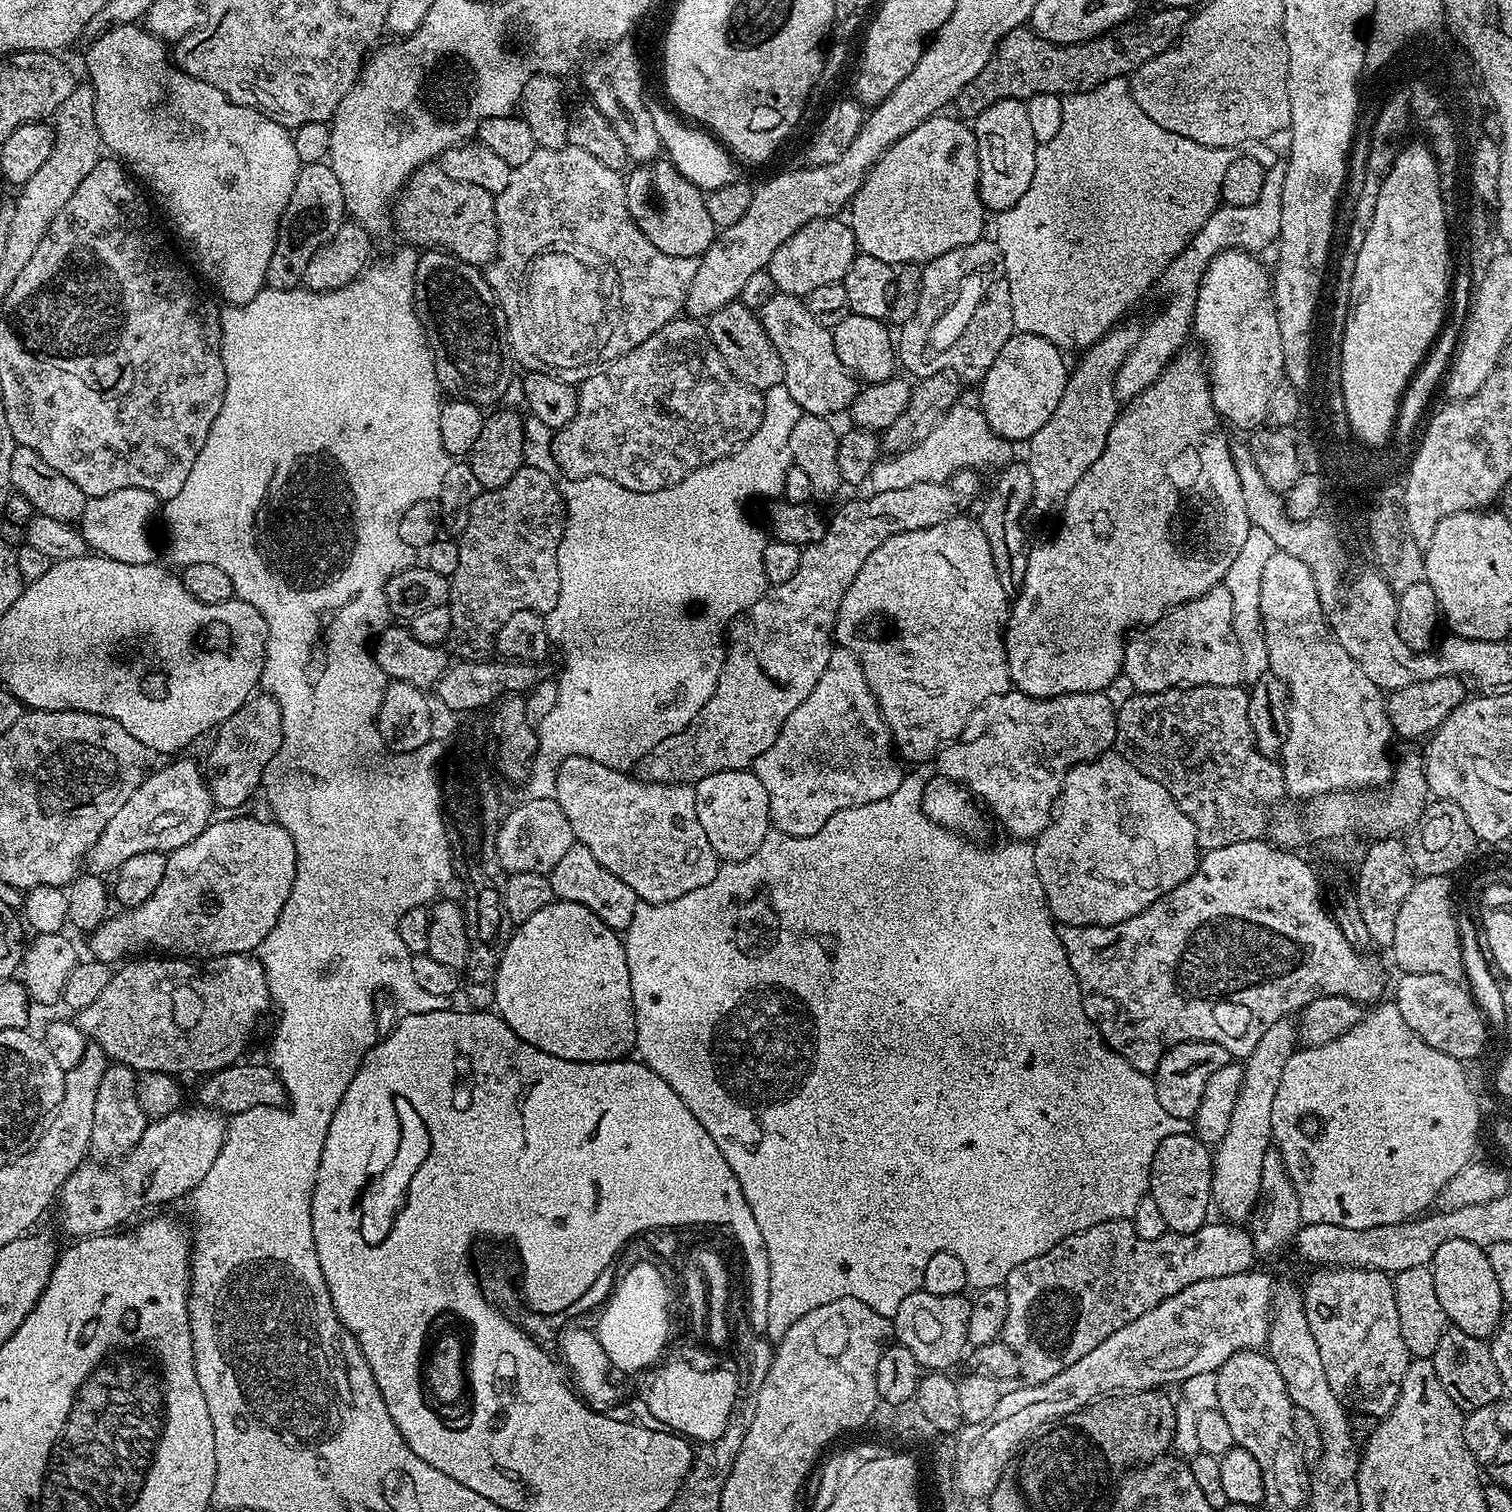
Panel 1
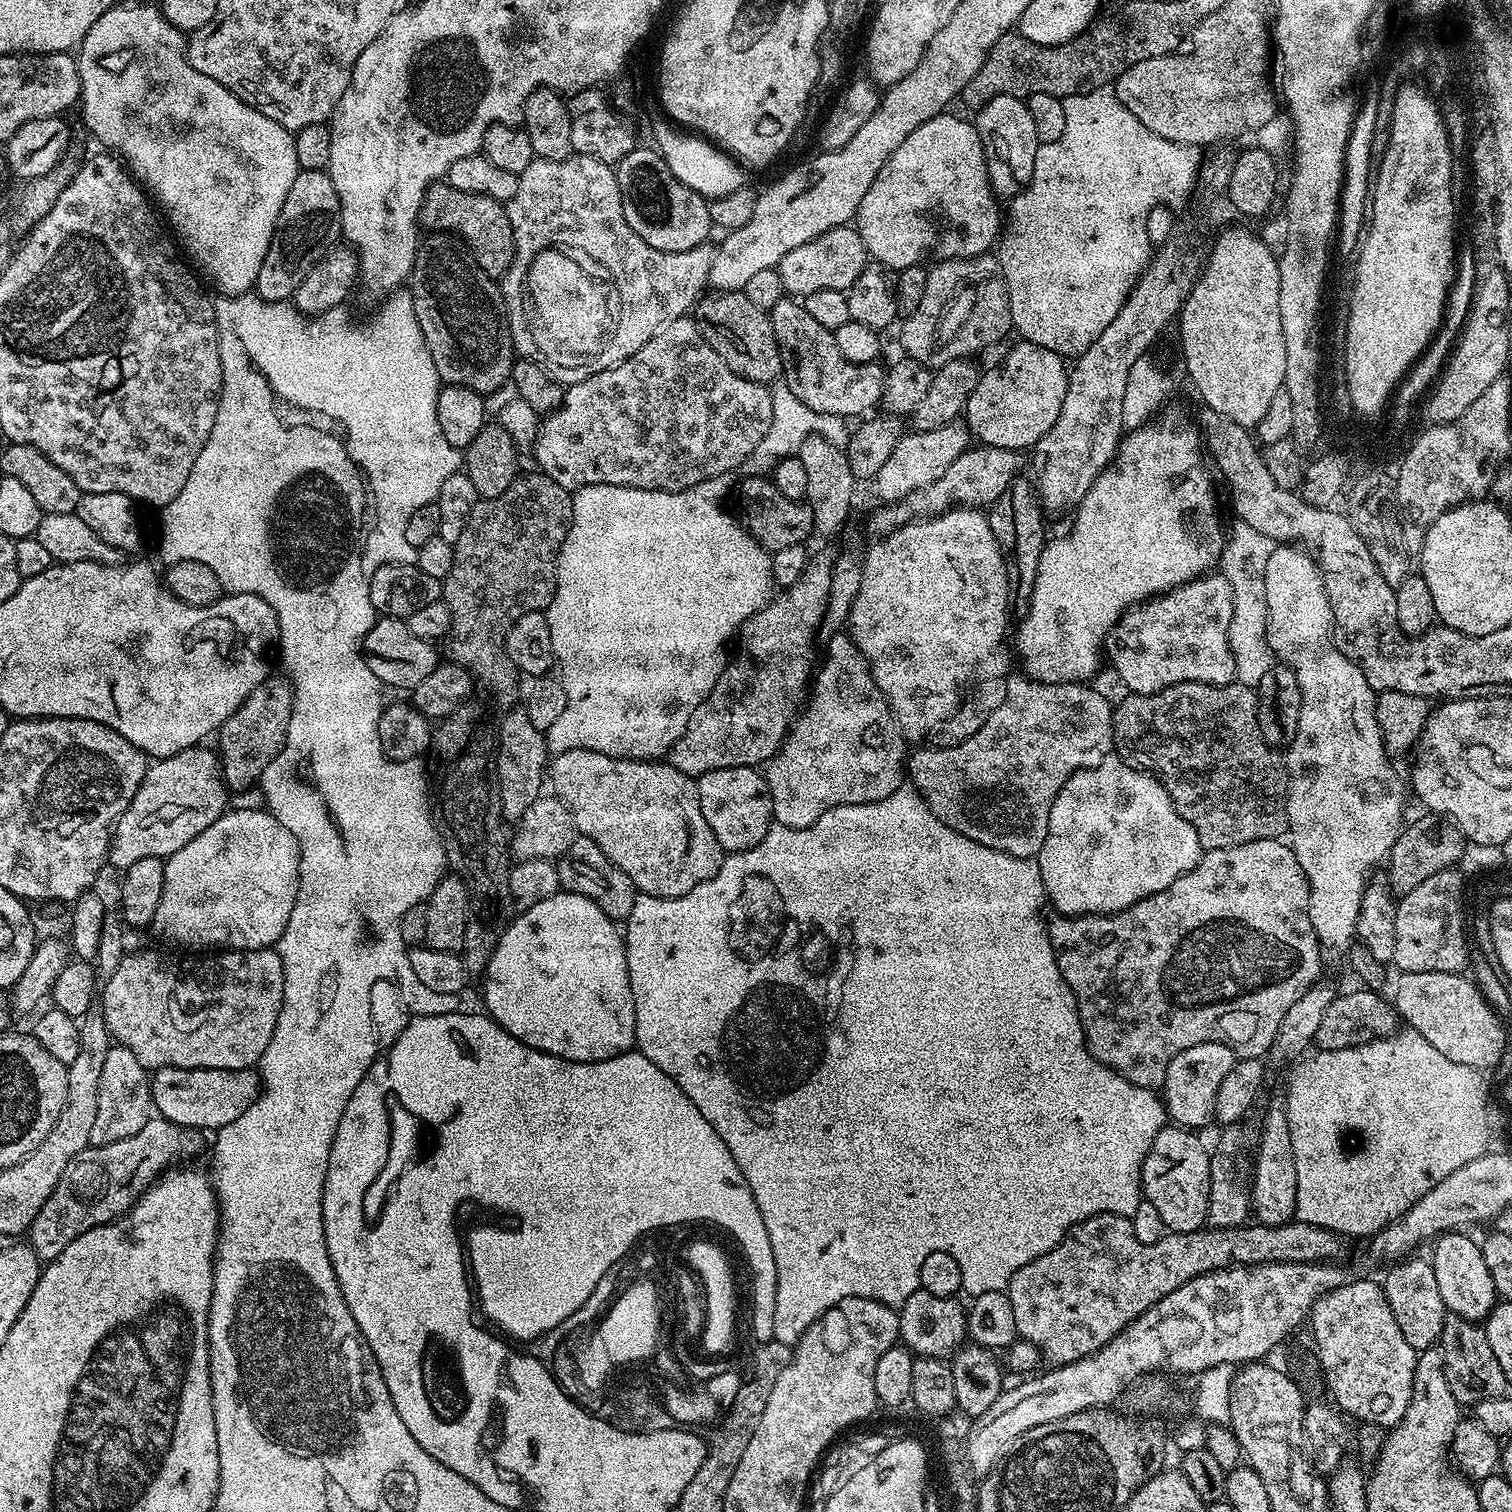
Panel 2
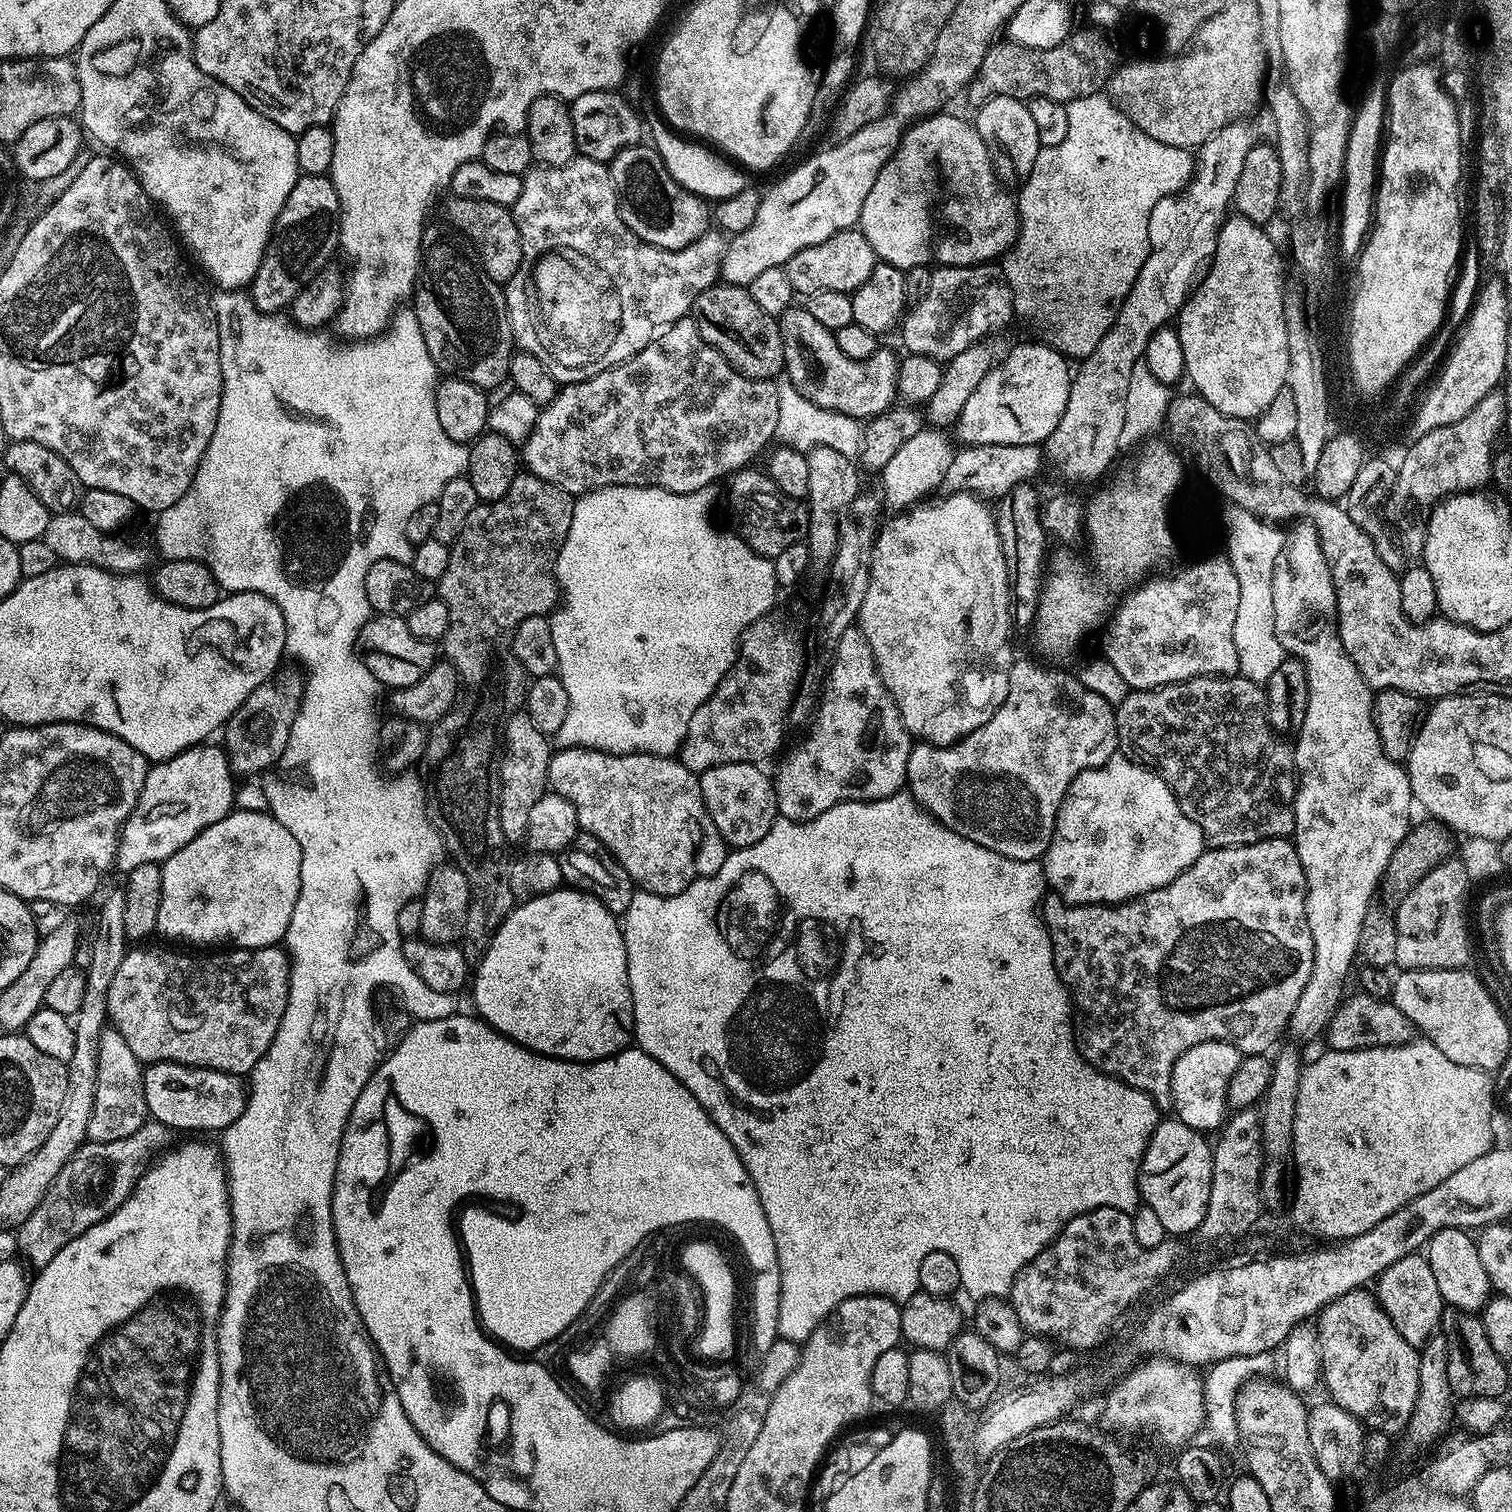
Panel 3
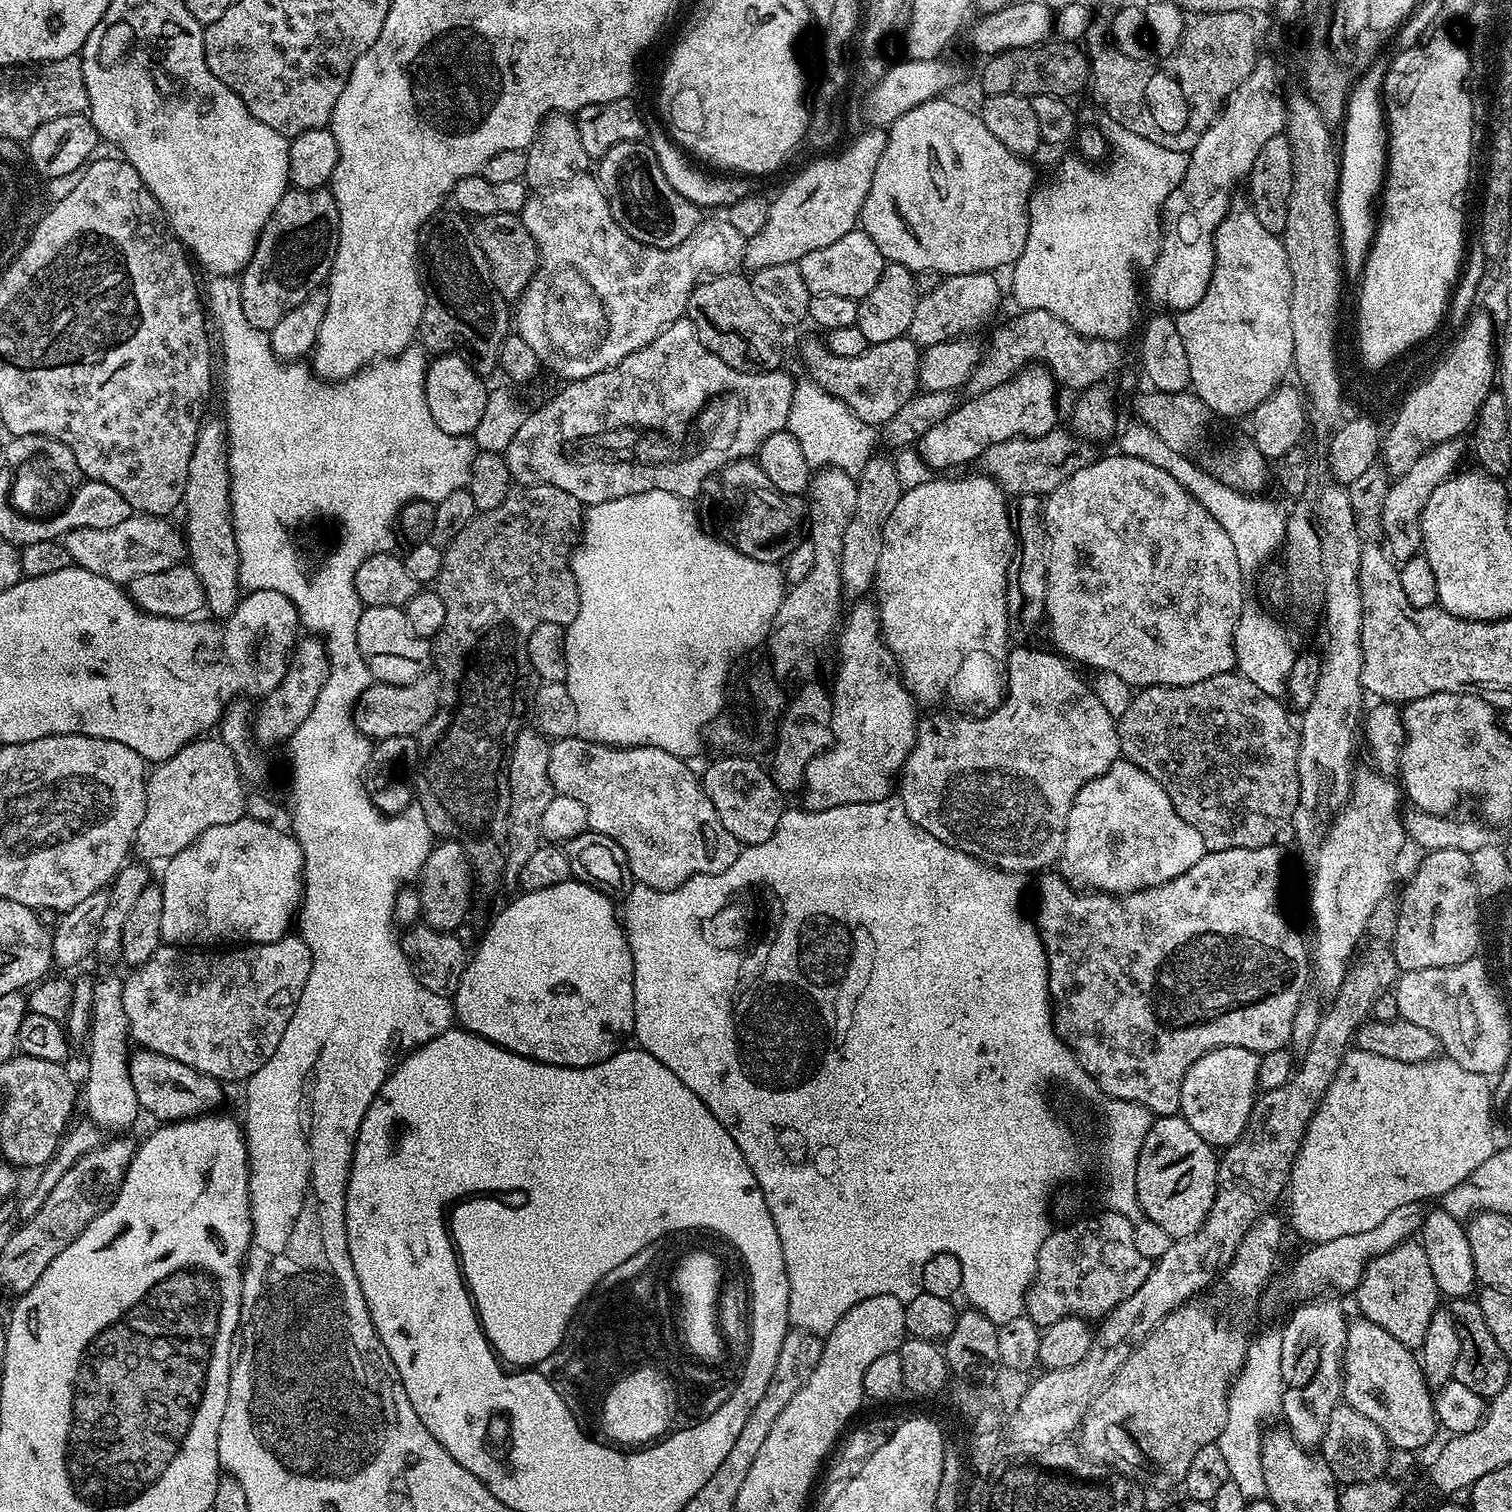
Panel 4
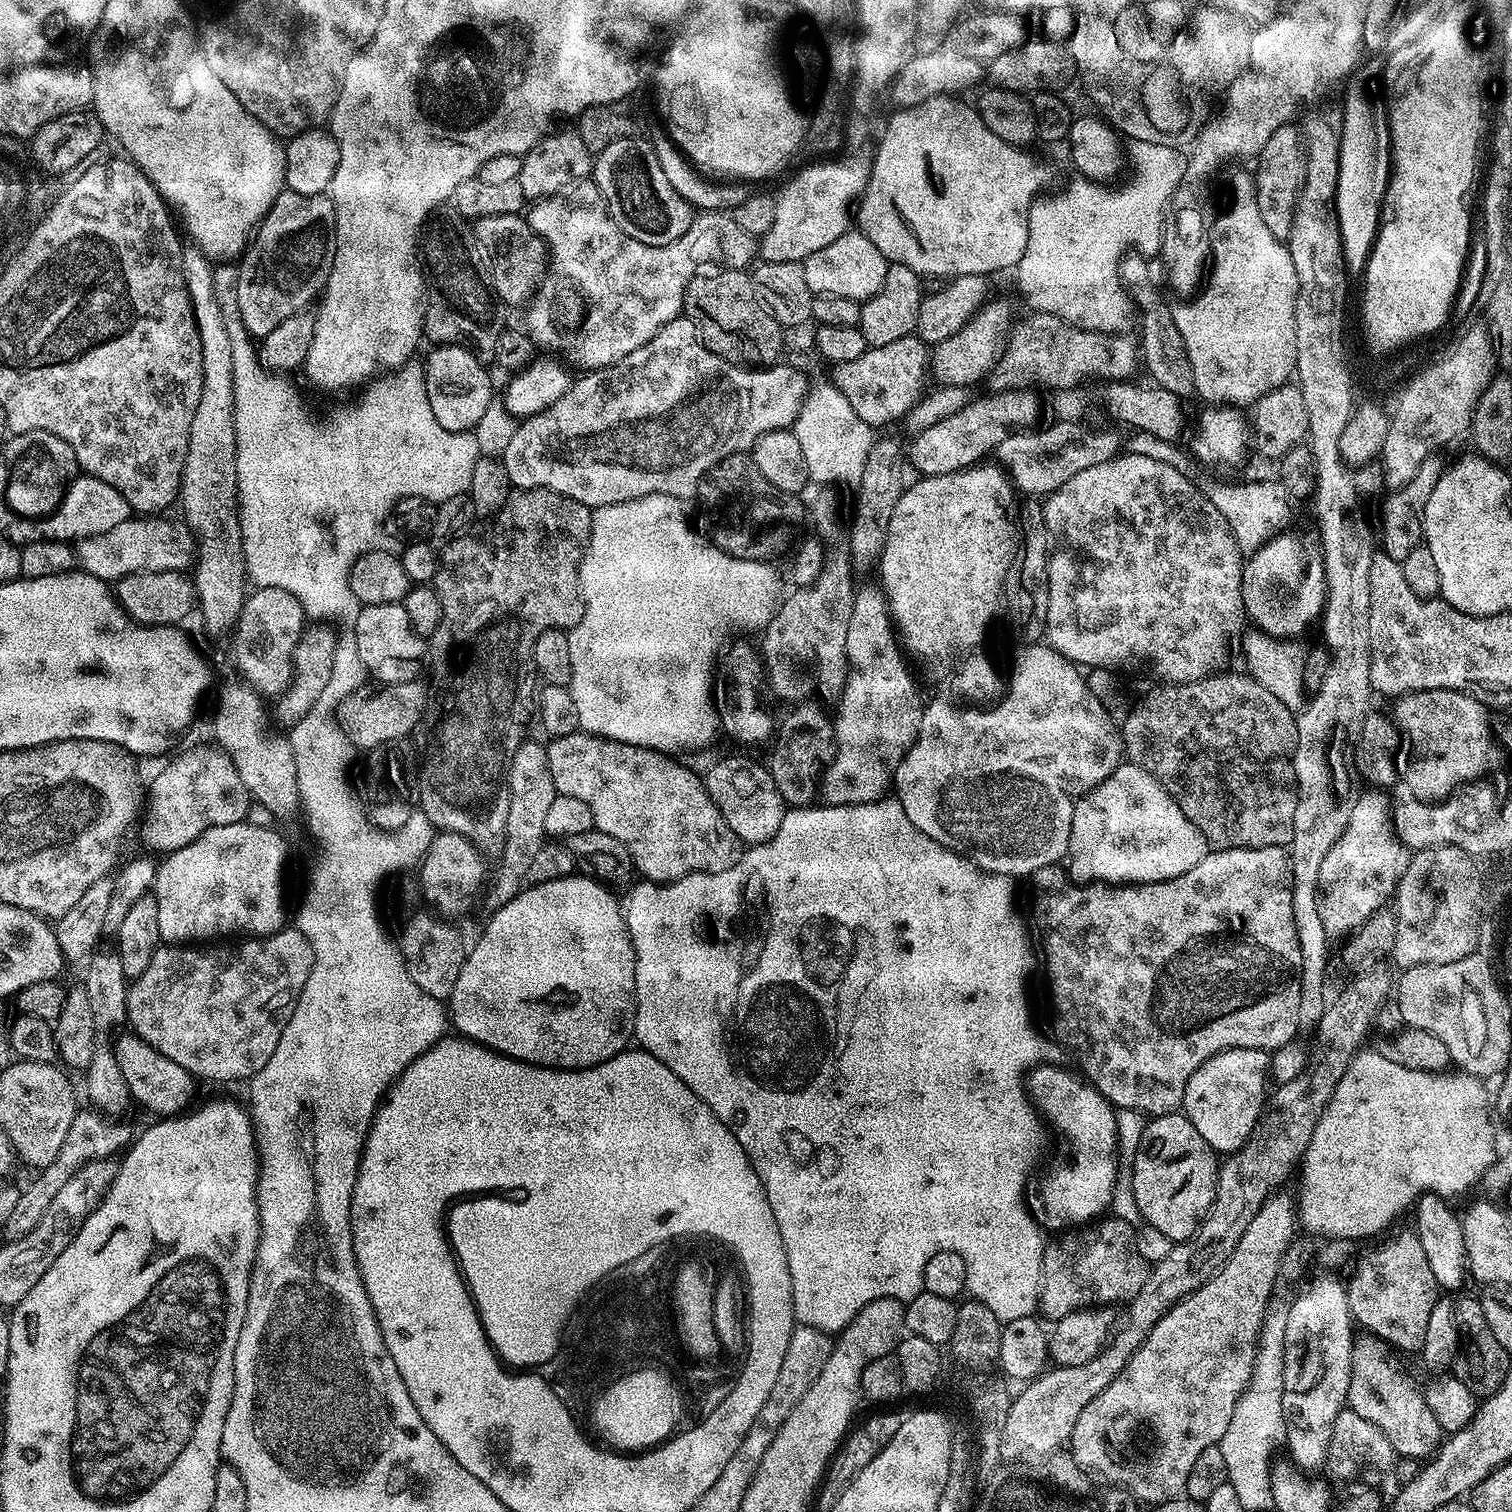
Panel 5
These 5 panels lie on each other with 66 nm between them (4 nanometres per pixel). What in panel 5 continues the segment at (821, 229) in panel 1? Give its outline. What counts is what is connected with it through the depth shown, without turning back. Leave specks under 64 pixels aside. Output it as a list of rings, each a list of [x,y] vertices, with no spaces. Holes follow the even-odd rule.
[[[849,230],[842,238],[834,238],[830,246],[822,246],[822,250],[814,250],[803,261],[806,283],[817,296],[837,296],[851,300],[866,301],[882,290],[882,282],[886,282],[886,270],[889,260],[859,230]]]

